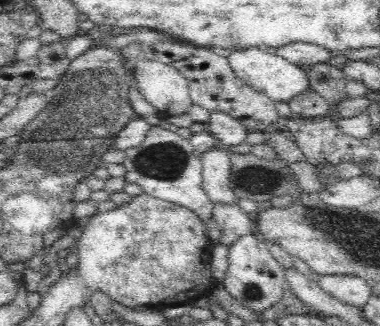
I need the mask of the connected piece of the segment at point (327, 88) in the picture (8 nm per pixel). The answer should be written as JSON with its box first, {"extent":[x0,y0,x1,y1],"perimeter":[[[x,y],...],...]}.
{"extent":[303,63,349,108],"perimeter":[[[317,63],[308,71],[303,70],[308,78],[309,86],[319,93],[329,106],[336,108],[337,104],[349,98],[347,94],[347,77],[335,66],[328,63]]]}

